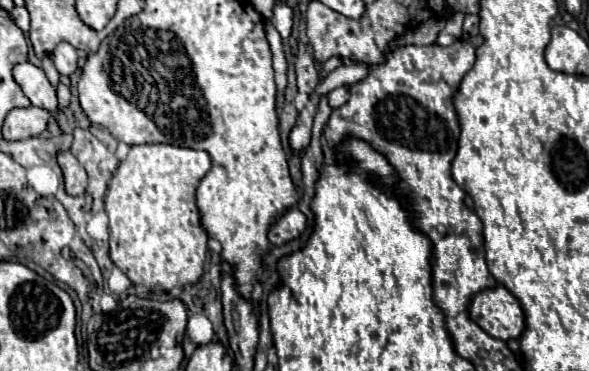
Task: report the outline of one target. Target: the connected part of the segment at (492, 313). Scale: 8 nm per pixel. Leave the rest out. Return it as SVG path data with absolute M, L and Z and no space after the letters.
M500 284L474 294L468 314L486 334L500 340L520 338L524 330L524 312L518 300Z

